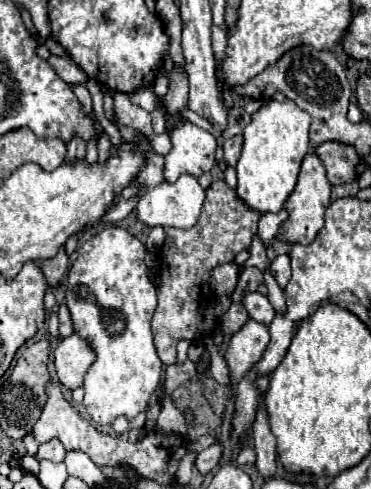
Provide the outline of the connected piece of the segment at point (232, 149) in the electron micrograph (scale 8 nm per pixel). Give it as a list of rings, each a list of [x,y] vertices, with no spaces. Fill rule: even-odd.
[[[234,135],[230,139],[224,141],[224,157],[223,161],[226,161],[230,167],[236,167],[238,159],[240,159],[240,151],[242,151],[242,135]]]

